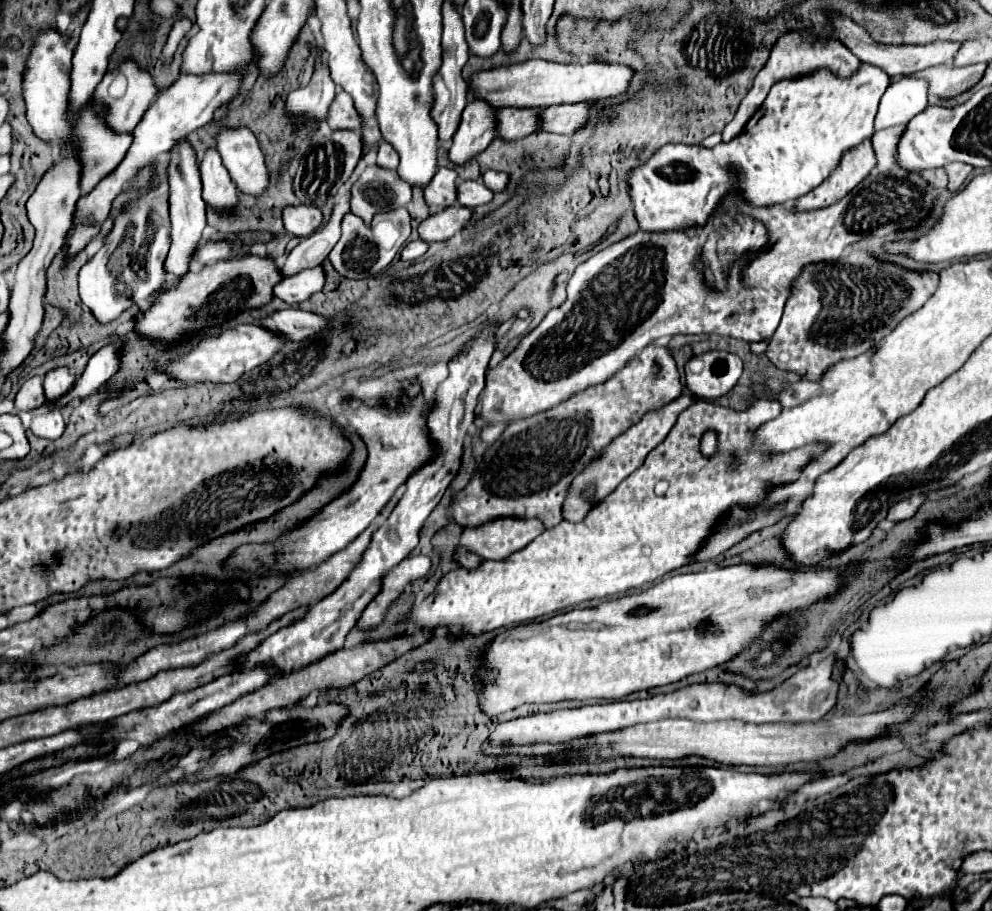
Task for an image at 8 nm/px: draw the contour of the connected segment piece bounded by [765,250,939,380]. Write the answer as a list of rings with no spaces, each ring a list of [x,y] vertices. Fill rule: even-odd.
[[[849,250],[833,262],[803,266],[791,286],[781,324],[765,354],[781,370],[795,372],[803,380],[819,380],[837,362],[865,354],[893,328],[917,312],[937,290],[939,274],[887,266],[875,258],[875,266],[855,270],[855,254]]]

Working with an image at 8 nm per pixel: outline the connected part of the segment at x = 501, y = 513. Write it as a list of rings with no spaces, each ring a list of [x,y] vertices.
[[[647,346],[603,384],[581,390],[571,398],[567,398],[565,402],[541,414],[511,422],[505,428],[505,432],[499,436],[499,440],[493,446],[489,446],[481,464],[477,466],[475,476],[469,482],[469,494],[477,496],[481,502],[479,514],[473,516],[471,520],[453,520],[453,522],[461,524],[463,528],[469,526],[479,528],[497,518],[511,516],[511,518],[539,518],[545,524],[545,528],[557,526],[561,522],[561,506],[567,498],[567,490],[573,484],[575,476],[581,474],[603,452],[603,448],[607,448],[619,434],[627,432],[647,412],[659,410],[665,404],[679,398],[681,392],[683,392],[683,384],[679,380],[679,372],[669,350]]]

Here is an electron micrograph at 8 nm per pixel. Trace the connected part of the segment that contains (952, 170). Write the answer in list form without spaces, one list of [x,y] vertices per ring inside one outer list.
[[[947,164],[945,170],[947,170],[947,176],[949,176],[949,186],[947,186],[949,192],[957,192],[963,186],[965,178],[969,176],[969,172],[973,168],[967,166],[967,164]]]

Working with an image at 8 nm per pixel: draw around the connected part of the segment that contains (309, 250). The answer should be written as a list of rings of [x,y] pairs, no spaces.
[[[343,188],[339,194],[339,200],[333,206],[329,222],[323,224],[319,230],[315,230],[305,240],[301,240],[291,250],[285,266],[281,268],[283,276],[293,276],[305,268],[313,268],[315,264],[319,266],[327,258],[335,242],[341,238],[341,220],[349,212],[349,200],[351,200],[351,190]]]

